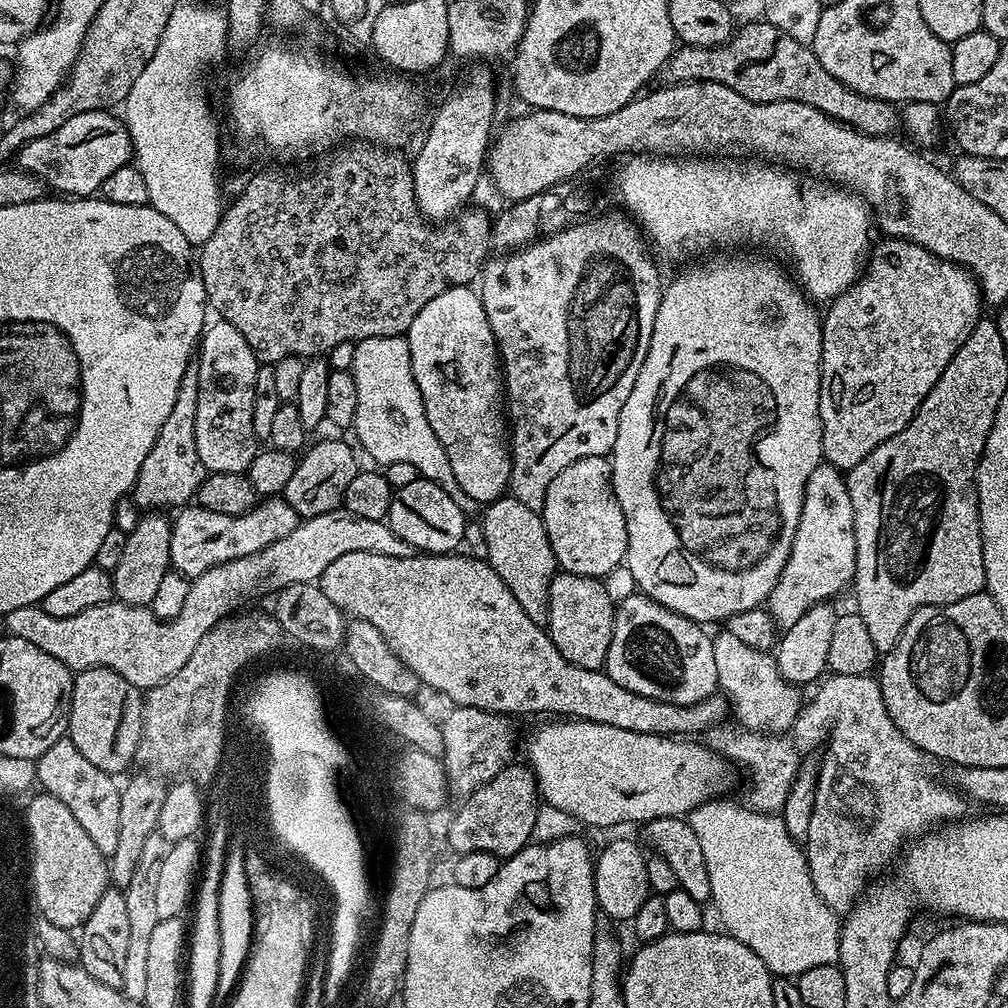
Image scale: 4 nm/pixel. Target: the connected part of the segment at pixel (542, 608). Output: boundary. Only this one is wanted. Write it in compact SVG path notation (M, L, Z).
M505 494L492 501L484 512L484 548L489 566L510 586L510 594L518 598L518 606L526 610L530 622L544 626L548 622L548 595L550 582L558 571L554 550L546 534L544 517L539 512L522 506L515 496Z

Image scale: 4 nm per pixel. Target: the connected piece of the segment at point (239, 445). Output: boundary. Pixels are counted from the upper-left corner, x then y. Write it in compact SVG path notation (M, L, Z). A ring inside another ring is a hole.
M217 319L215 323L205 327L194 364L198 374L198 418L194 420L198 458L202 458L202 466L209 473L247 473L258 451L254 434L254 398L261 363L254 350L250 350L246 338L242 338L230 322Z

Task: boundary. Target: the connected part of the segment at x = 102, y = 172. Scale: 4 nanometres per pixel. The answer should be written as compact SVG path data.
M111 111L87 112L86 114L74 114L54 134L46 138L34 138L23 150L18 153L18 164L21 169L30 174L34 174L43 180L49 189L57 188L57 193L63 194L68 198L88 198L93 194L99 193L102 182L114 174L114 170L122 170L133 159L133 149L131 136L123 119Z

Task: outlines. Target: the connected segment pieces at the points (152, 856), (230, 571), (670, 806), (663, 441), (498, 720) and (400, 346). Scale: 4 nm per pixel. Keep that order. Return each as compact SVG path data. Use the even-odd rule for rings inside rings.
M158 834L148 837L148 841L142 846L140 861L136 867L136 872L132 875L132 880L127 888L123 889L126 898L126 915L130 922L130 943L126 946L126 963L122 969L122 982L124 997L129 1002L142 1002L146 998L146 977L148 969L148 947L150 938L154 934L154 926L158 926L158 910L154 895L154 882L158 882L158 866L162 858L170 847L169 841L163 840Z
M337 510L301 519L300 525L290 530L286 538L278 538L278 542L266 546L261 552L216 564L206 570L206 574L195 577L188 585L186 603L171 620L159 620L151 607L135 608L119 602L90 606L90 610L82 610L82 614L70 618L54 618L52 614L46 614L43 606L31 604L18 606L18 610L10 610L10 614L3 616L3 631L38 646L38 650L46 650L46 654L58 658L58 662L72 669L73 673L87 668L109 668L122 674L122 678L136 688L147 690L178 674L209 627L225 619L230 608L254 595L259 588L275 594L288 584L319 581L330 562L342 558L342 554L355 552L406 558L413 555L414 549L402 542L384 520L358 518Z
M552 718L549 724L544 724L528 740L528 760L527 767L531 768L536 776L536 788L540 791L540 799L549 809L557 808L560 812L565 812L568 816L573 816L576 820L581 820L584 824L589 824L592 828L612 828L615 824L637 824L643 826L650 820L666 818L667 816L687 817L695 813L698 806L702 806L707 800L714 800L728 794L732 788L732 772L734 768L729 761L725 760L718 752L713 752L711 748L703 743L691 744L688 738L677 738L675 736L655 736L654 734L642 734L634 730L622 730L618 726L606 726L598 722L589 720L577 720L575 718Z
M715 256L708 258L713 260L705 264L689 263L684 266L689 268L682 269L669 284L667 281L663 285L658 314L654 318L654 334L650 334L650 346L642 370L638 370L634 390L630 390L626 406L622 406L618 438L614 438L610 453L614 494L626 518L626 569L643 595L701 626L709 626L715 620L726 622L734 614L761 607L767 601L792 553L806 482L824 455L820 421L820 359L824 329L821 313L816 313L817 305L787 271L784 273L764 256Z
M449 707L444 720L439 721L442 741L445 747L443 756L448 787L453 797L467 798L474 794L490 778L494 778L503 768L513 763L516 752L516 728L507 715L487 712L477 708Z
M379 336L378 338L366 338L365 340L357 340L355 345L356 345L356 349L354 350L354 362L352 363L352 366L350 369L352 377L354 378L354 386L358 386L358 414L356 415L354 433L356 432L357 438L360 439L361 445L359 444L359 447L362 449L362 452L363 452L362 447L364 447L365 454L368 455L369 458L372 459L374 463L376 463L376 464L373 464L376 466L387 466L389 464L393 464L394 462L410 462L410 466L414 466L414 470L416 471L416 473L418 473L421 477L423 477L423 479L433 480L436 484L442 485L442 487L444 487L444 489L446 490L446 494L450 494L450 498L454 498L454 502L458 502L458 506L463 510L464 513L472 514L472 511L474 510L477 511L478 505L477 505L476 500L474 498L470 498L466 494L466 490L462 490L462 486L458 486L458 482L454 478L454 470L452 469L452 467L450 467L450 458L446 458L446 450L442 446L442 442L438 442L438 434L434 434L434 430L430 430L430 418L426 418L426 406L422 402L422 394L420 393L420 391L418 390L418 386L414 382L414 370L410 366L410 346L408 345L407 339L405 339L404 336Z

